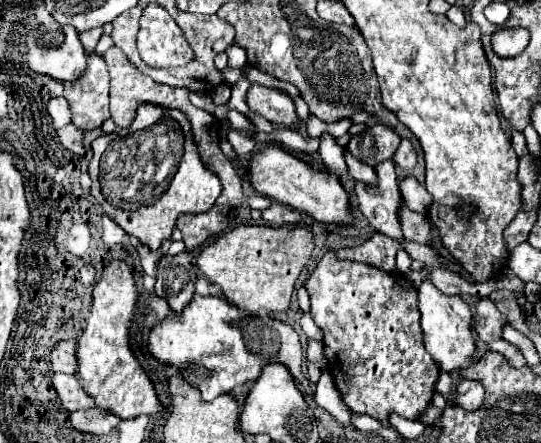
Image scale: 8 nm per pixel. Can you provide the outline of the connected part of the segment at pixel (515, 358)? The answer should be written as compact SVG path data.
M505 339L491 341L491 343L485 347L485 351L497 351L497 353L505 355L505 359L507 359L513 367L523 367L523 365L525 365L525 357L521 355L521 351L519 351L513 343L509 343L509 341L505 341Z

